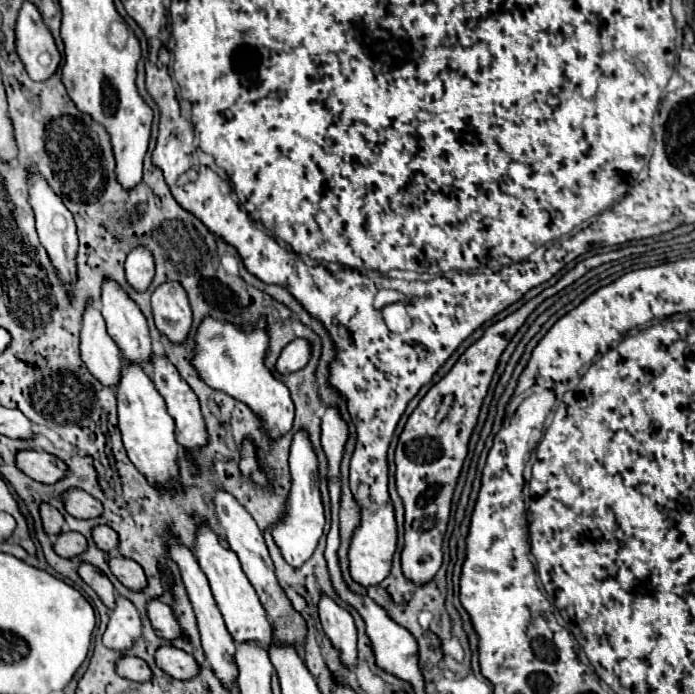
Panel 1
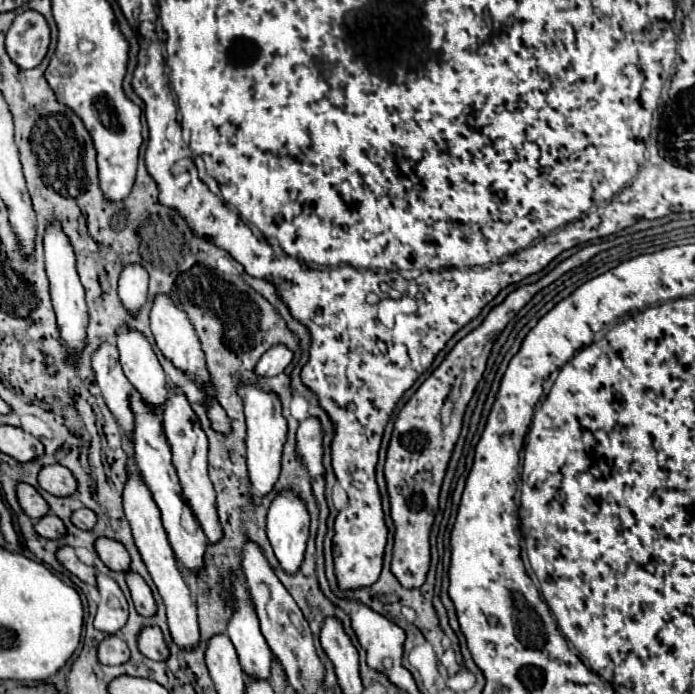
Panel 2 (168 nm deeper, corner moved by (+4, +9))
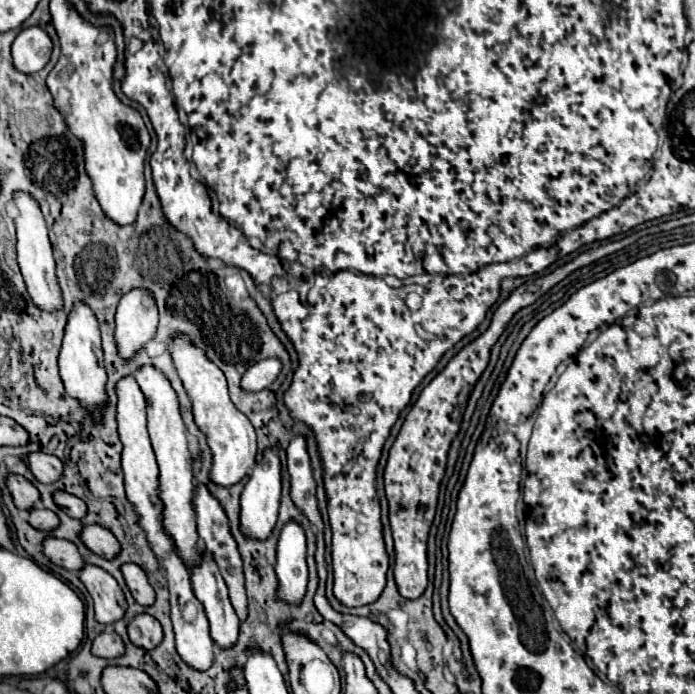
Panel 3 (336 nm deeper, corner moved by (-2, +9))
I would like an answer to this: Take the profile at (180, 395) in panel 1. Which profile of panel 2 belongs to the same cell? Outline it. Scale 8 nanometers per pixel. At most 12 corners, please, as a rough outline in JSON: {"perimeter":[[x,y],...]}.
{"perimeter":[[177,391],[163,407],[185,501],[209,543],[223,539],[207,437]]}

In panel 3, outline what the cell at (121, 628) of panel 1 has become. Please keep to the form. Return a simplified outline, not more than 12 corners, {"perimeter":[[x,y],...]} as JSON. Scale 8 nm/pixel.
{"perimeter":[[95,565],[79,577],[95,601],[95,619],[123,619],[127,601],[115,577]]}

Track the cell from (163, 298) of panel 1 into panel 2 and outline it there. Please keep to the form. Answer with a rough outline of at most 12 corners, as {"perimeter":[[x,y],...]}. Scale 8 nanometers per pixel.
{"perimeter":[[155,297],[151,331],[161,353],[203,391],[211,429],[231,431],[191,321]]}

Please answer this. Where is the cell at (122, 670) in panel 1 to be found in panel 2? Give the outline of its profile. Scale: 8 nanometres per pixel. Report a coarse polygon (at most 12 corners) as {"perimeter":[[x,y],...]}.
{"perimeter":[[107,635],[97,649],[103,665],[129,661],[129,647],[119,635]]}

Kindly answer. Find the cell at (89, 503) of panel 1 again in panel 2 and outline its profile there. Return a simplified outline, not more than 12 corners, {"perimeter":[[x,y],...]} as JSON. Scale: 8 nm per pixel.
{"perimeter":[[45,465],[37,481],[57,497],[77,491],[77,481],[63,465]]}

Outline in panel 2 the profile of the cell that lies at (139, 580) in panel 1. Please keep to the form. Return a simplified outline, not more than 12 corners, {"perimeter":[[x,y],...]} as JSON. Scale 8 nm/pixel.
{"perimeter":[[99,537],[95,551],[109,569],[129,571],[129,553],[119,541]]}

